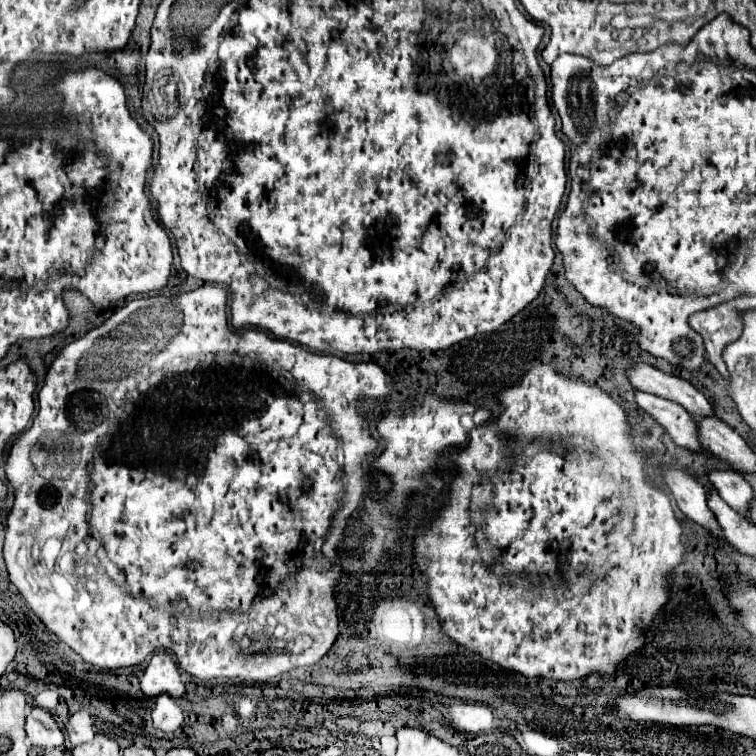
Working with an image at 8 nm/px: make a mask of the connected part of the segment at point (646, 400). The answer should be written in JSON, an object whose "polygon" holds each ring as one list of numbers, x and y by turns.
{"polygon":[[634,390,634,400,646,414,650,414,672,436,672,440,678,446,690,452,704,450,696,440,694,418,686,414,682,406,678,406,676,402,666,402,666,398,656,398,654,394,646,394,642,390]]}

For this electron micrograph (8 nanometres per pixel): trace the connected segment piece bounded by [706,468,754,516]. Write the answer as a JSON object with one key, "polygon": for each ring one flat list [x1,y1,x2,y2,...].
{"polygon":[[716,468,716,470,710,470,706,478,712,482,712,486,724,498,724,502,728,502,742,516,748,516,746,508,748,508,750,500,754,498,754,490,742,478,742,474,734,474,734,470,730,470,730,468,728,470]]}

